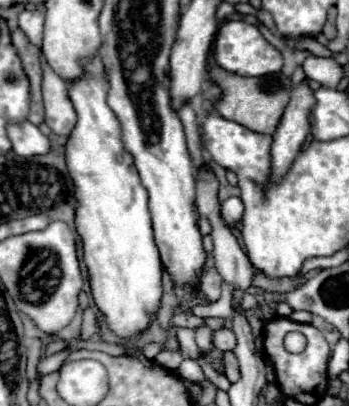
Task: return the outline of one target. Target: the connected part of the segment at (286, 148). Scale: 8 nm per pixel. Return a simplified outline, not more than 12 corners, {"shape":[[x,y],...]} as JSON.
{"shape":[[303,79],[273,135],[273,181],[309,133],[313,89]]}

